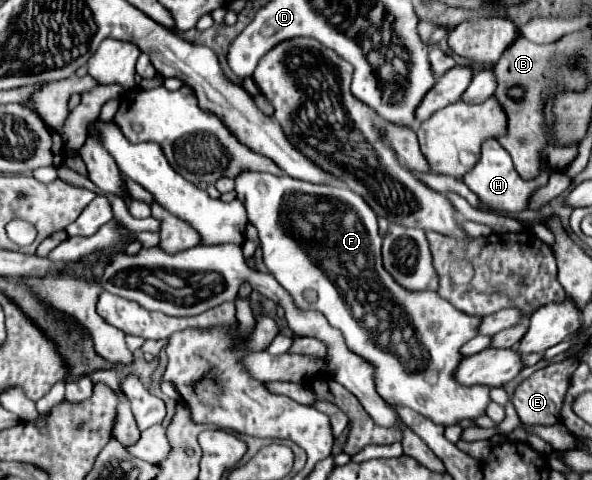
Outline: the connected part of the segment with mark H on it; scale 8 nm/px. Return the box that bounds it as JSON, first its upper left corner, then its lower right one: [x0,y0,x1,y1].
[463,140,549,214]

